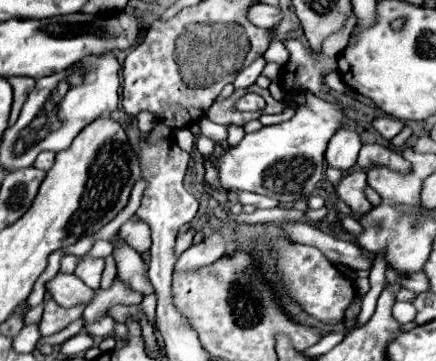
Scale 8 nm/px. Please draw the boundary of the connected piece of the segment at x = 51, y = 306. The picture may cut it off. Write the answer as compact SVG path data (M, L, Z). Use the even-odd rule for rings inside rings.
M47 300L43 302L43 318L39 322L39 332L41 336L51 336L59 330L63 330L69 322L81 318L83 306L73 306L73 308L61 308L57 302Z

